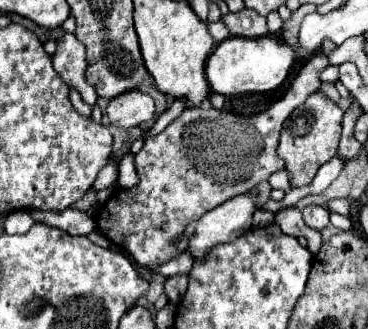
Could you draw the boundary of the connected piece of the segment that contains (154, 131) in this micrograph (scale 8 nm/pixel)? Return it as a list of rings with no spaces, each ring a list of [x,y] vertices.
[[[175,99],[171,107],[161,114],[161,116],[159,116],[154,126],[143,135],[143,138],[155,136],[162,132],[168,126],[168,124],[178,118],[185,109],[185,100]]]

